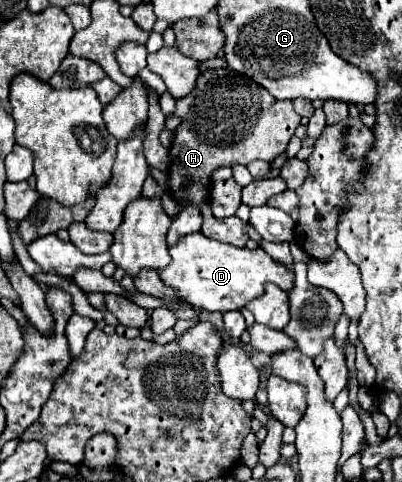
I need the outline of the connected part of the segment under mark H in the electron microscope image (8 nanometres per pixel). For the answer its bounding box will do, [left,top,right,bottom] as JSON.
[168,67,300,247]

